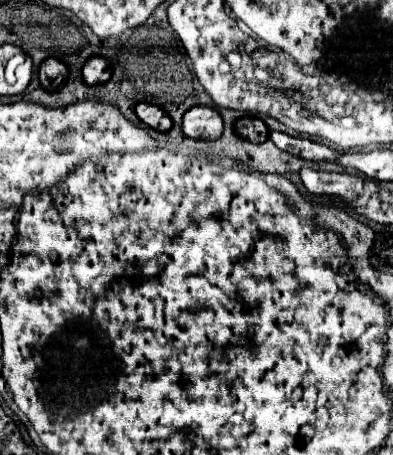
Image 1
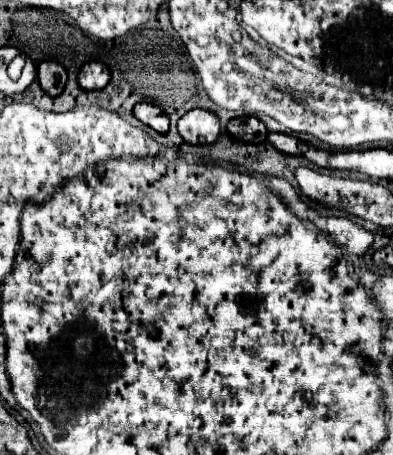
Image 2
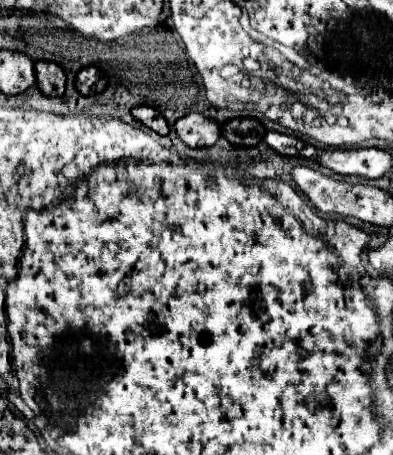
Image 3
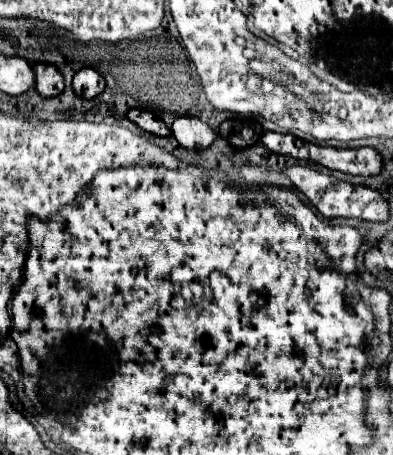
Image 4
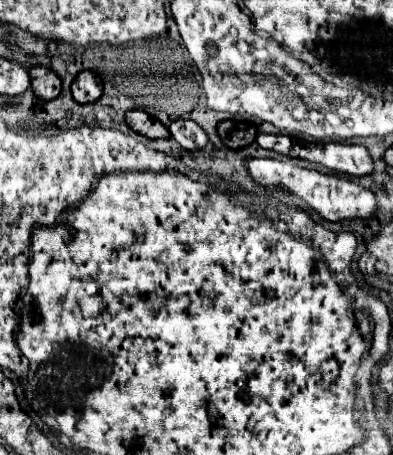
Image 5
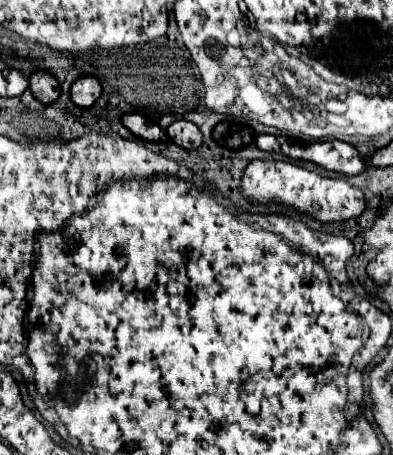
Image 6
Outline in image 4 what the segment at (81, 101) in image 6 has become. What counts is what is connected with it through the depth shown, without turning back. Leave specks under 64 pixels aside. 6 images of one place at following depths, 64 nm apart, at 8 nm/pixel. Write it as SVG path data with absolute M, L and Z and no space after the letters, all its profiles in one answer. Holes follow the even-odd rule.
M82 68L74 76L74 90L82 98L96 98L98 94L102 94L104 86L106 86L104 78L94 68Z

